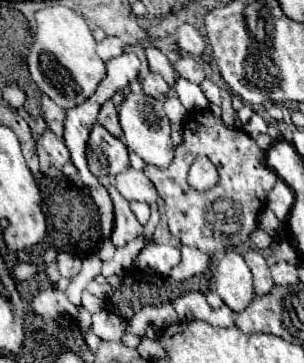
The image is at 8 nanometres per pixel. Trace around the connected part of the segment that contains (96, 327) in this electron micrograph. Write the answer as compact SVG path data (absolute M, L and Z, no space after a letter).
M102 309L92 315L92 323L90 323L88 331L98 335L104 341L120 341L122 333L126 331L126 323L120 315Z

